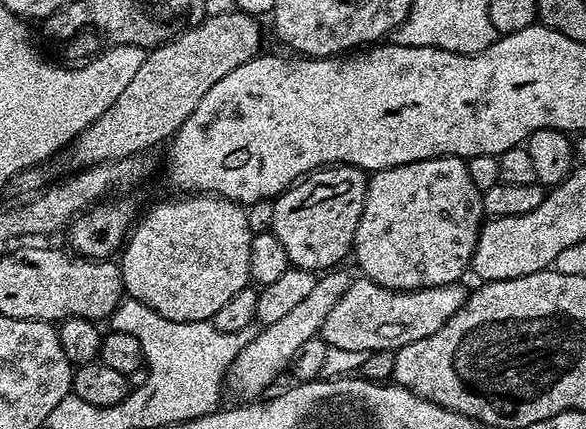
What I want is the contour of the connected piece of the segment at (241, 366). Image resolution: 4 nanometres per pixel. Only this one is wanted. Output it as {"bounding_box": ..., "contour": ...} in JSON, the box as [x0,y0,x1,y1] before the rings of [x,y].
{"bounding_box":[225,267,352,403],"contour":[[[338,267],[333,271],[326,271],[319,276],[316,287],[312,287],[312,292],[308,294],[302,302],[289,313],[283,315],[277,323],[272,323],[259,328],[255,337],[251,336],[246,342],[246,346],[232,359],[230,370],[226,372],[225,388],[242,403],[250,403],[261,398],[267,392],[266,388],[277,379],[281,373],[287,372],[292,355],[296,355],[296,350],[303,343],[308,343],[308,339],[319,336],[322,332],[324,319],[328,317],[328,311],[336,307],[340,295],[348,291],[352,280],[351,274],[345,273],[345,268]]]}

